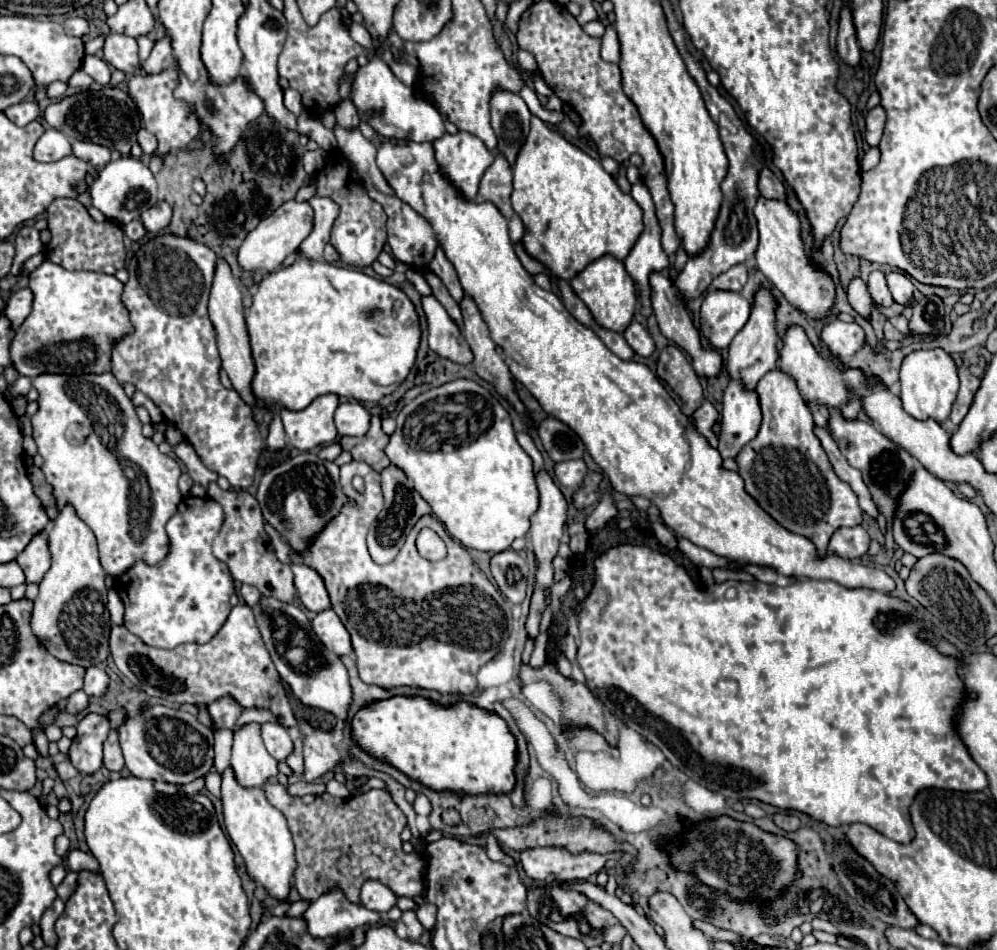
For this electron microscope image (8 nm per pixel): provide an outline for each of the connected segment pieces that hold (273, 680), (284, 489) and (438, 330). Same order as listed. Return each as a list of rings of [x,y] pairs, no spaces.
[[[237,604],[231,610],[225,626],[209,644],[181,644],[173,650],[161,650],[137,640],[137,636],[133,636],[125,626],[113,626],[109,646],[121,674],[125,674],[149,696],[167,700],[171,704],[197,706],[231,696],[245,710],[257,708],[273,712],[283,728],[297,726],[289,696],[281,684],[281,678],[277,676],[273,662],[269,660],[269,652],[265,652],[265,646],[261,644],[253,610],[247,604]]]
[[[301,452],[273,468],[269,468],[257,486],[255,494],[263,518],[283,536],[293,550],[305,548],[309,540],[341,510],[345,494],[339,486],[339,466],[329,460],[321,460],[315,452]]]
[[[433,294],[431,296],[421,296],[421,304],[423,304],[425,318],[427,318],[429,348],[435,354],[439,354],[443,358],[449,358],[457,364],[469,364],[471,358],[473,358],[473,354],[469,350],[469,344],[465,342],[461,330],[449,318],[445,308],[441,308],[437,298]]]

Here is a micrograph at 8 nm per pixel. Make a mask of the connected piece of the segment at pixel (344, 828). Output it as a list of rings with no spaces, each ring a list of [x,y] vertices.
[[[265,784],[263,792],[267,800],[283,812],[287,818],[289,830],[293,834],[295,842],[295,858],[297,858],[297,870],[295,870],[295,888],[299,890],[303,900],[315,902],[319,896],[327,894],[329,890],[341,890],[349,902],[359,902],[361,886],[367,880],[377,880],[385,884],[395,896],[409,896],[415,898],[423,892],[423,868],[425,858],[421,858],[417,852],[405,854],[401,848],[401,830],[407,826],[405,814],[399,810],[399,806],[391,800],[387,790],[369,790],[361,796],[349,796],[349,798],[335,798],[327,792],[317,796],[315,802],[303,804],[301,798],[289,796],[285,792],[285,786],[281,784]]]

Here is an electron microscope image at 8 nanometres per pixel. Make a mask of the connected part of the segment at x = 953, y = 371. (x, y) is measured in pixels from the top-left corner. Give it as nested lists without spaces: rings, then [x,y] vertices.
[[[943,348],[933,350],[913,350],[903,358],[901,364],[901,402],[903,410],[917,420],[933,418],[937,422],[947,420],[953,400],[959,390],[959,374],[957,364],[949,352]]]

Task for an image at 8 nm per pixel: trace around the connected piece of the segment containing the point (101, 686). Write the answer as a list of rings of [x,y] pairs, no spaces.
[[[99,666],[87,668],[85,682],[83,682],[85,694],[89,694],[89,696],[101,696],[101,694],[107,692],[107,686],[109,686],[109,678],[107,678],[107,674],[105,674],[103,668],[99,668]]]

